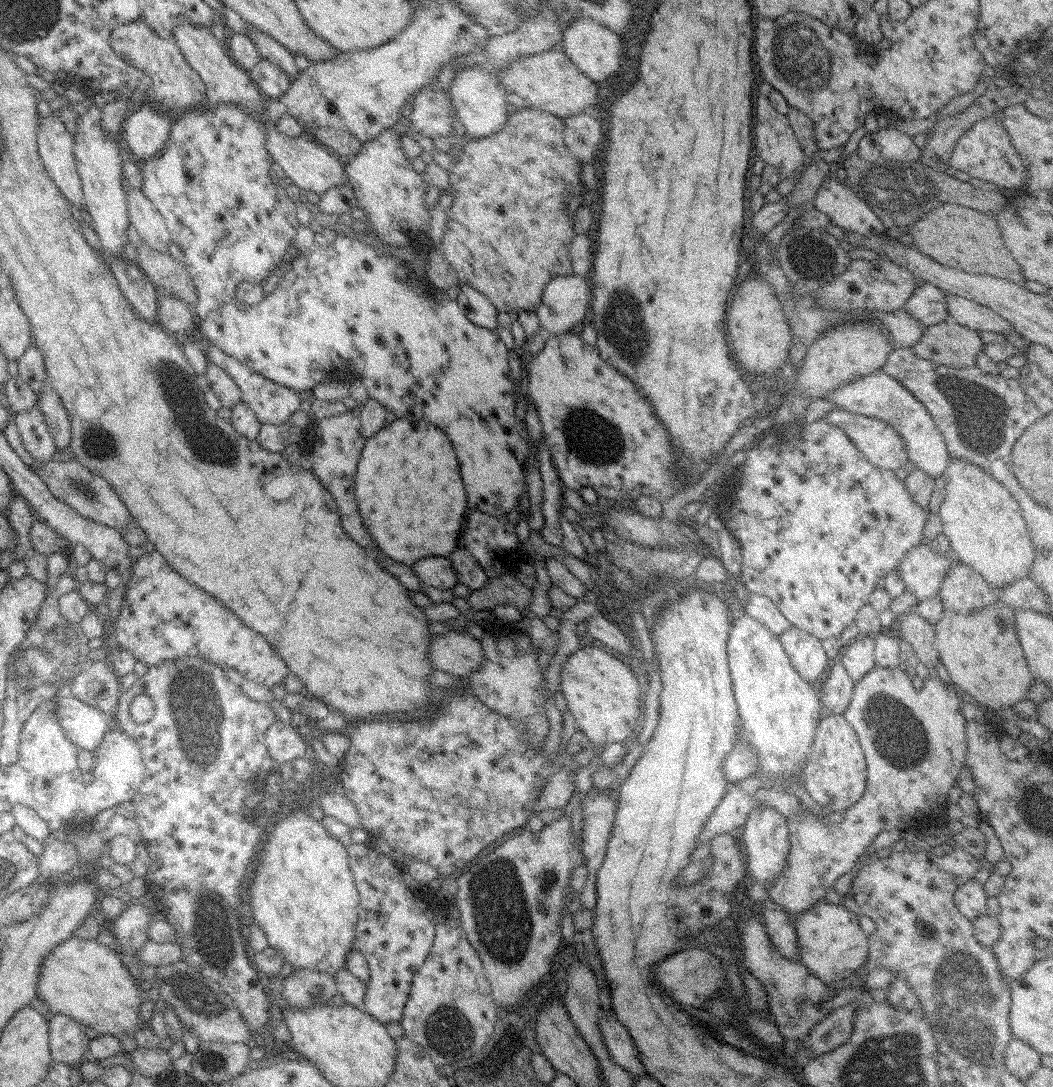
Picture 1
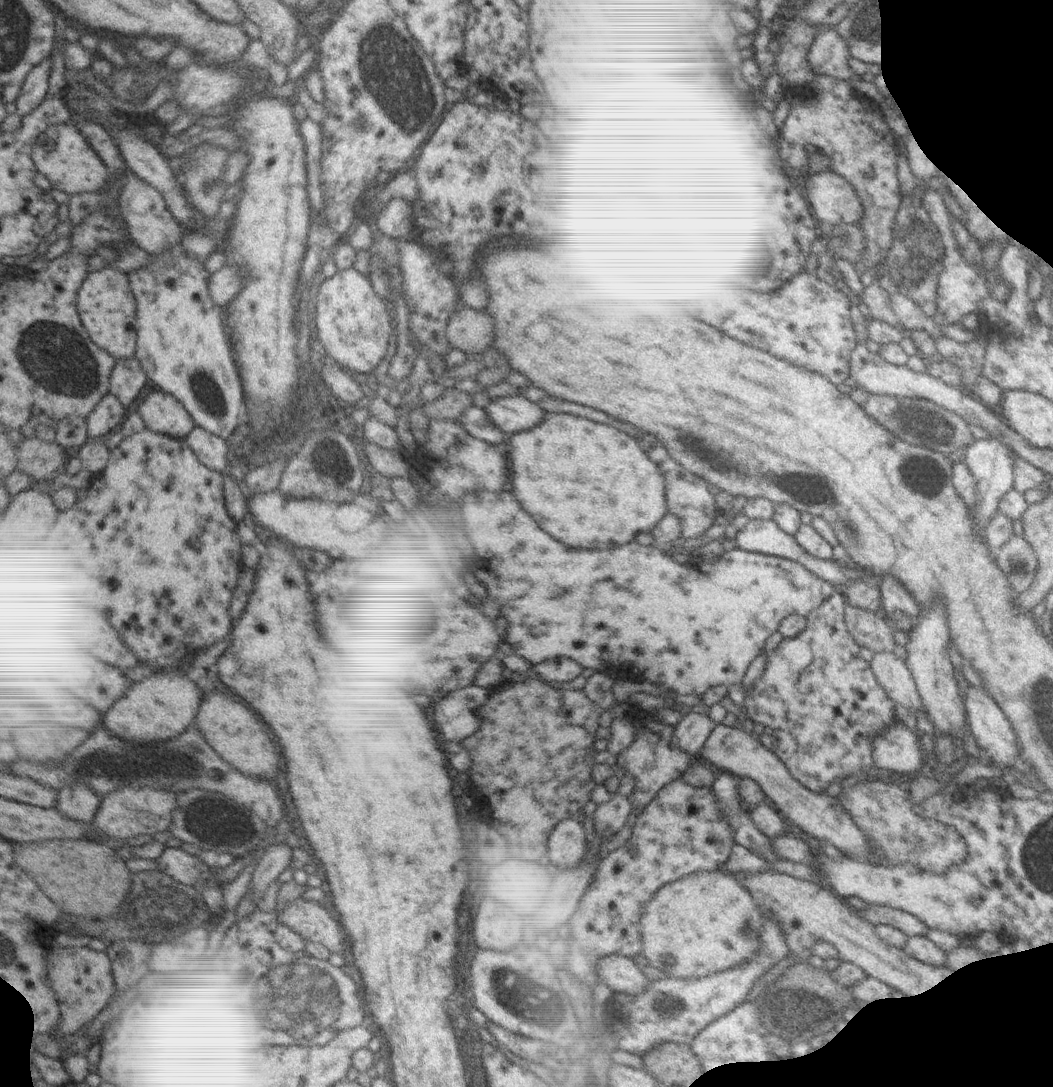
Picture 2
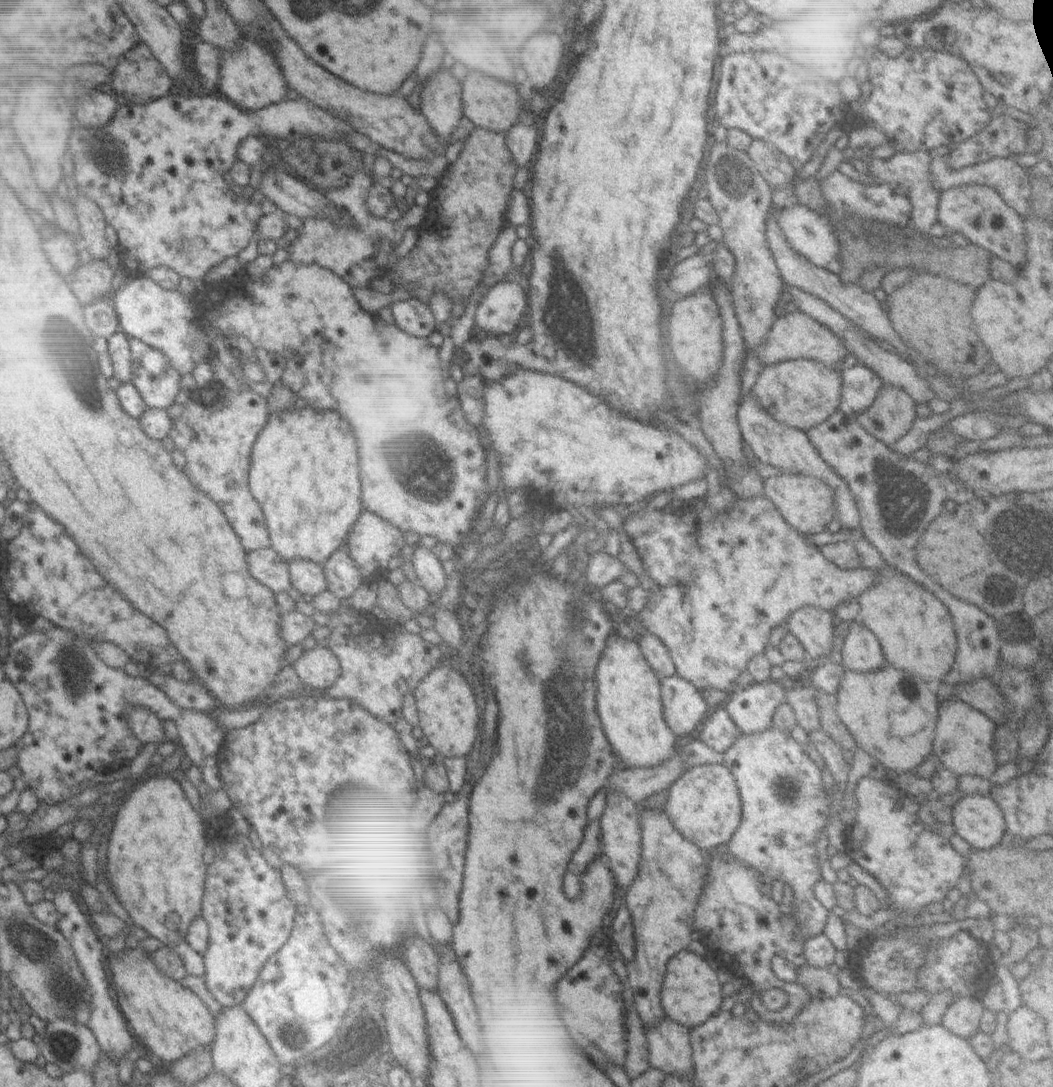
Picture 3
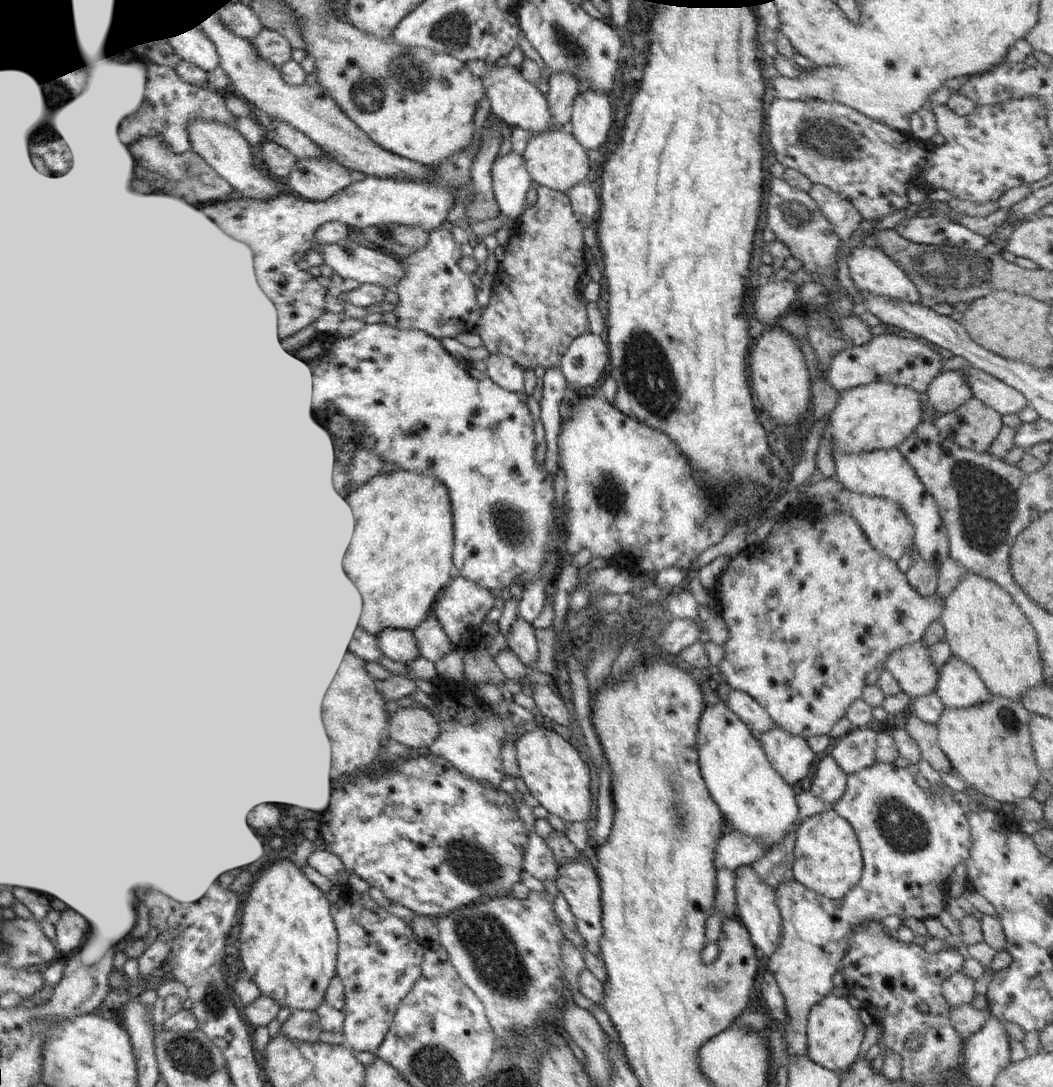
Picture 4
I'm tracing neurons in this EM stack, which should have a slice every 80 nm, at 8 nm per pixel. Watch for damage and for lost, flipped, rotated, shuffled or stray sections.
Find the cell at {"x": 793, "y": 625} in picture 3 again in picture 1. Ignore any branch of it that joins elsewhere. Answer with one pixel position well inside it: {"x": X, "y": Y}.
{"x": 920, "y": 569}

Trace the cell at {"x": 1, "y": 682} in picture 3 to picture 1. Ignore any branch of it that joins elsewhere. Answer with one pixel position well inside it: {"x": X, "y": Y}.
{"x": 46, "y": 778}

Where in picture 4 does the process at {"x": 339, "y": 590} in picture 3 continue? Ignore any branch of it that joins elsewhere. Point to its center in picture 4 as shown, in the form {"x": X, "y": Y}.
{"x": 434, "y": 645}

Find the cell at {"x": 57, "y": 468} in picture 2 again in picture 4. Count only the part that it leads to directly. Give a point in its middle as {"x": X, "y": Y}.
{"x": 926, "y": 735}

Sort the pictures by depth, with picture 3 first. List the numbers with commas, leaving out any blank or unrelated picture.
3, 4, 1, 2

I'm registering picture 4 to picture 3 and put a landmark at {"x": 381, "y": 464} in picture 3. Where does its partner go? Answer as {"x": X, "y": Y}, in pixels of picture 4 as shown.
{"x": 477, "y": 521}

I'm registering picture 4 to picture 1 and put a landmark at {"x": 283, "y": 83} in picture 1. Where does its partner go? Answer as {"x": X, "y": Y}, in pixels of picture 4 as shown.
{"x": 333, "y": 190}

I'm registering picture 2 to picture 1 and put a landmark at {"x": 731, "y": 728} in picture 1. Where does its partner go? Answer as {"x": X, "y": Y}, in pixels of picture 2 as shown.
{"x": 227, "y": 322}

